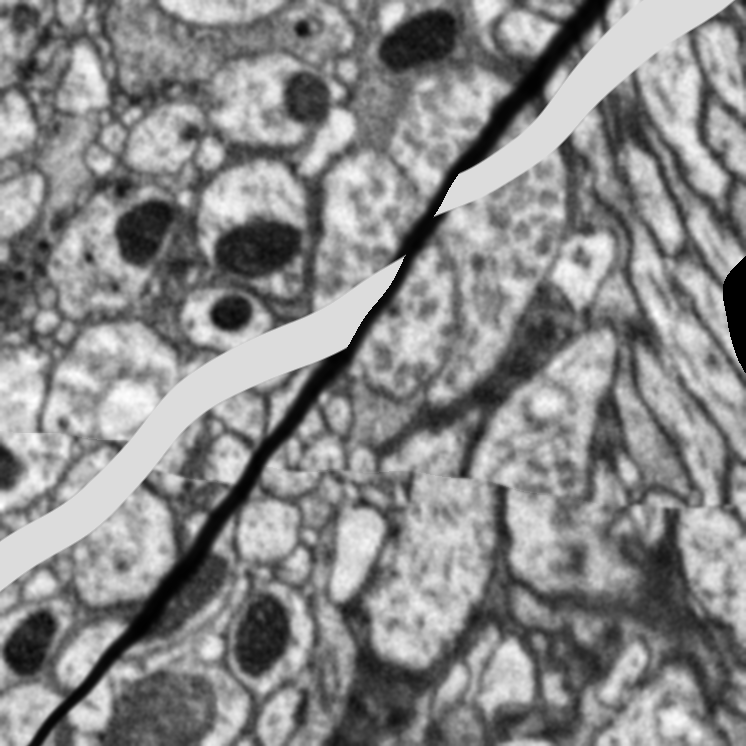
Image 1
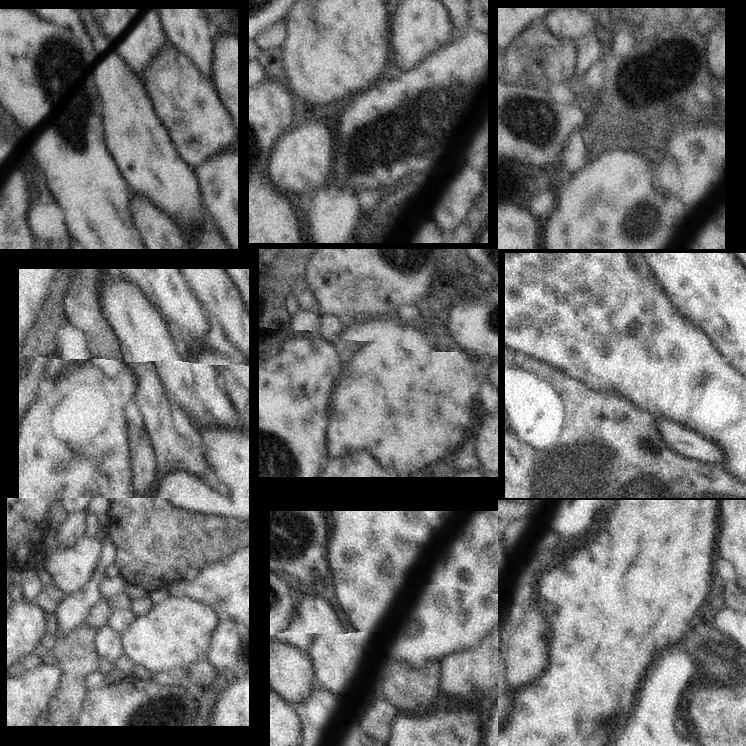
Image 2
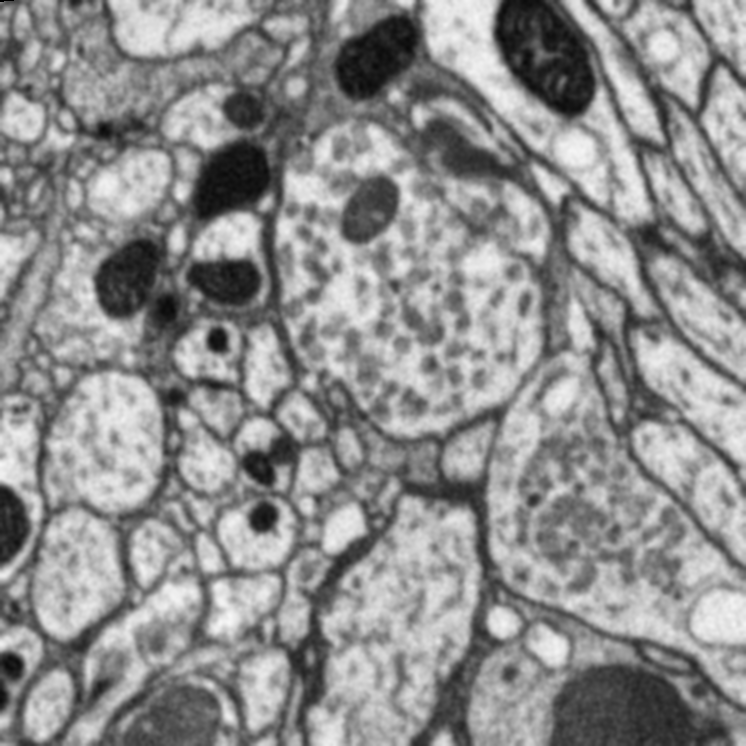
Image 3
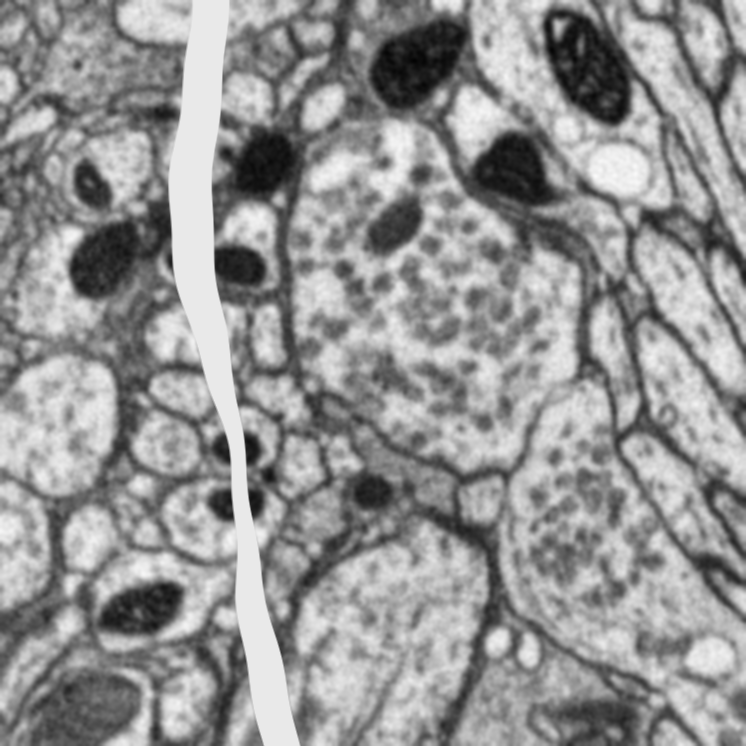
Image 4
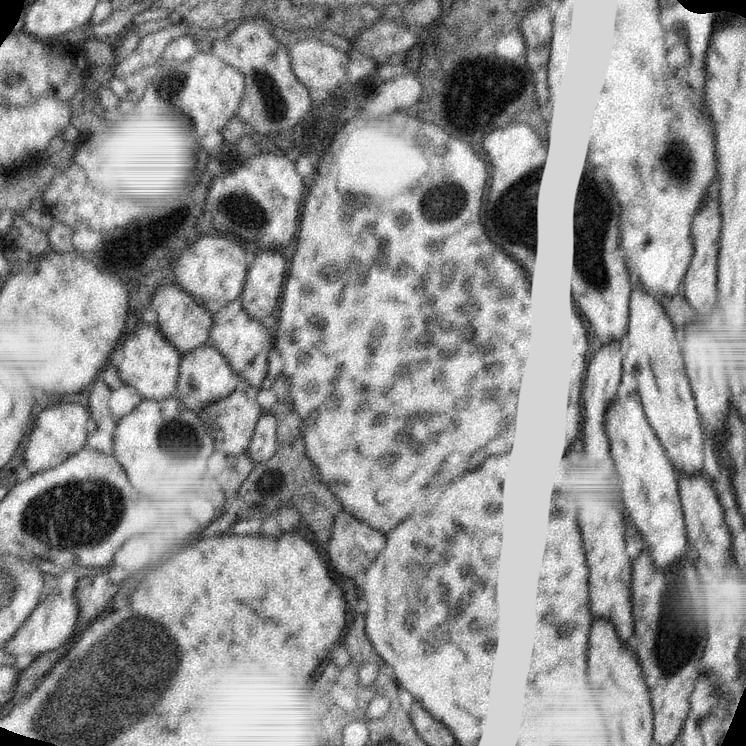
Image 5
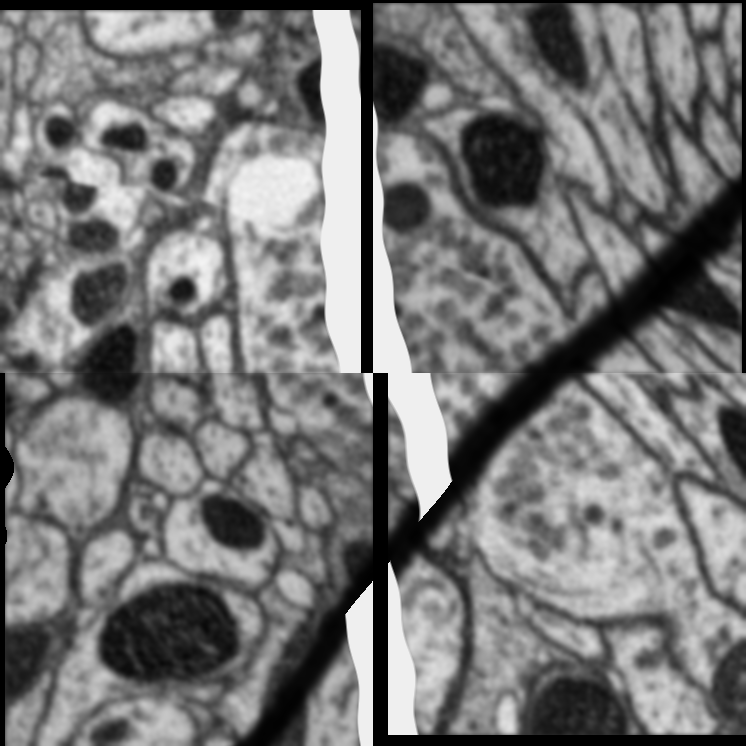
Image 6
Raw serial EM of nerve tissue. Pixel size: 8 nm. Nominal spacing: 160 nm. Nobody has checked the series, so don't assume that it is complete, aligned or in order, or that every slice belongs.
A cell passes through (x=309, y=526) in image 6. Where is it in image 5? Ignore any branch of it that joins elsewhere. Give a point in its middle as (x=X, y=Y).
(x=262, y=445)

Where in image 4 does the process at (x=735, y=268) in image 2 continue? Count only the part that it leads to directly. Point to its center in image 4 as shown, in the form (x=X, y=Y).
(x=670, y=483)

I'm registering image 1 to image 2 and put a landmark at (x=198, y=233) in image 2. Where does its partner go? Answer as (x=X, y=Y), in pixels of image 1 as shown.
(x=714, y=239)

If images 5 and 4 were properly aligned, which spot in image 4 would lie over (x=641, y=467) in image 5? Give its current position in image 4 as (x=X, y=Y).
(x=649, y=369)

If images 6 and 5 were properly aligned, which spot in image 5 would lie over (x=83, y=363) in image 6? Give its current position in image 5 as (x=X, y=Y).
(x=98, y=234)

